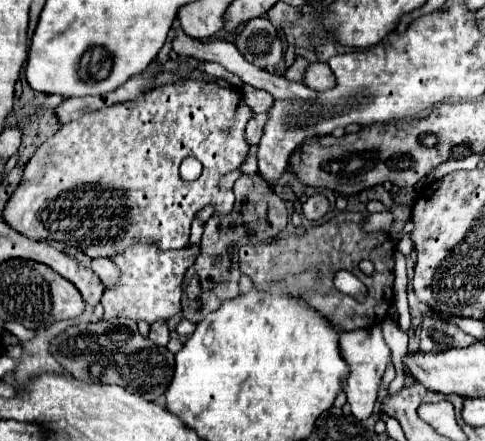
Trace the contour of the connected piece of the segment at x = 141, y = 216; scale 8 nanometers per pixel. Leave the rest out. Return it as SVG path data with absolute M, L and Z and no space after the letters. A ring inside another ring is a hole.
M192 79L156 87L130 103L90 111L62 125L56 135L36 149L24 167L20 185L4 207L2 219L28 239L62 241L78 247L92 259L112 257L136 243L156 243L160 249L184 249L188 247L192 217L202 207L212 203L216 215L232 211L234 193L218 189L218 179L238 169L246 159L248 143L244 141L244 127L252 115L252 109L236 89ZM186 157L196 157L204 167L196 181L184 181L178 173Z

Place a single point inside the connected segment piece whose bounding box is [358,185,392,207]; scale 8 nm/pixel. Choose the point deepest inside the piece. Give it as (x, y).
(378, 193)

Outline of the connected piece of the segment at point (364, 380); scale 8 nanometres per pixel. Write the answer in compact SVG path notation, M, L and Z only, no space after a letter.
M380 325L368 327L368 329L354 329L354 331L344 331L344 329L336 327L336 331L338 331L338 339L340 339L340 355L348 363L348 369L350 369L342 389L348 397L348 403L352 405L352 415L356 419L368 419L374 409L372 401L376 401L376 397L378 397L380 381L382 381L384 369L390 359L390 349L384 343Z

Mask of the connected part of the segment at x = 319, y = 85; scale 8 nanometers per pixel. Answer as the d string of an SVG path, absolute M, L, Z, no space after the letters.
M310 63L306 67L302 83L312 91L326 91L334 87L334 75L326 63Z

